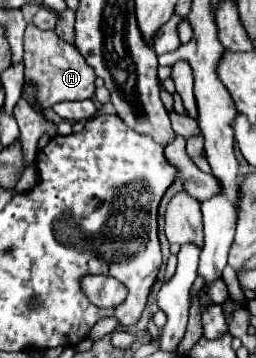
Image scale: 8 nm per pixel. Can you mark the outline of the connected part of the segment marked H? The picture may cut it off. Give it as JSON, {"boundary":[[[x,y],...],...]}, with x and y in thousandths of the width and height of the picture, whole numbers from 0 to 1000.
{"boundary":[[[109,70],[94,92],[94,215],[148,232],[148,282],[164,299],[203,299],[234,282],[313,282],[367,265],[375,204],[320,165],[289,126],[227,109],[219,87],[164,87],[141,70]]]}

